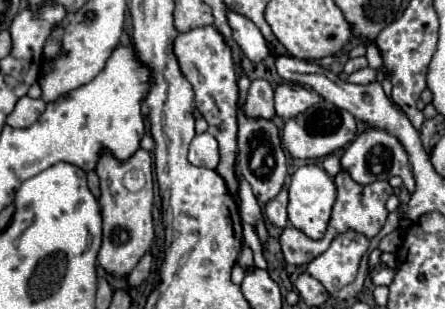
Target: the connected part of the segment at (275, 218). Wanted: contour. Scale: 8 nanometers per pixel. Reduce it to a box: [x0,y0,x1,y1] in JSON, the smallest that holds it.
[265,186,287,228]

